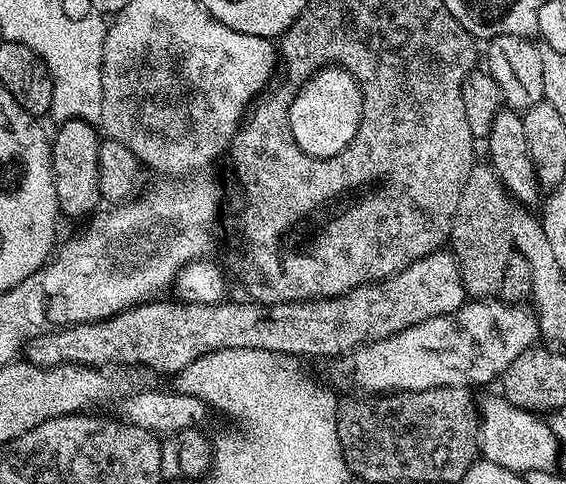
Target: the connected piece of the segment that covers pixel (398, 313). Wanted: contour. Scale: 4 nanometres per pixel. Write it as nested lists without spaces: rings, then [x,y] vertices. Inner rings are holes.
[[[436,252],[380,282],[358,286],[336,298],[272,306],[261,306],[250,300],[224,300],[213,306],[181,300],[148,300],[102,322],[82,322],[79,326],[38,334],[27,342],[25,358],[34,366],[142,368],[171,376],[178,376],[193,360],[209,352],[233,348],[268,350],[300,359],[334,359],[430,318],[457,312],[467,297],[455,255]]]

